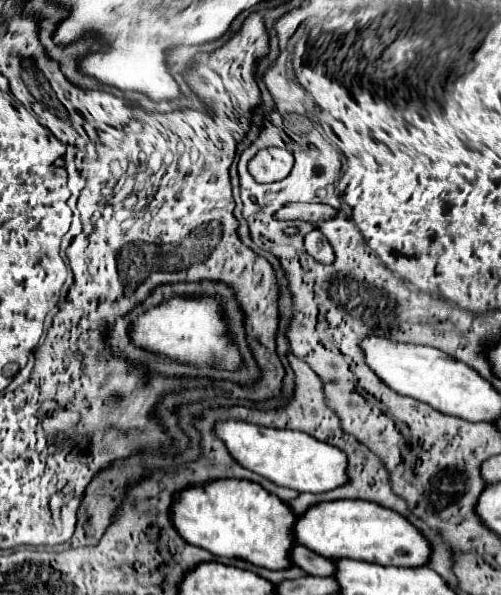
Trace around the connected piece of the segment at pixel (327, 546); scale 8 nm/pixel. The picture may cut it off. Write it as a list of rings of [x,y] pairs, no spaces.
[[[324,501],[308,507],[294,523],[294,543],[304,545],[328,559],[356,559],[378,565],[396,567],[420,567],[426,565],[430,555],[430,543],[422,533],[412,527],[400,513],[384,509],[372,501]]]

